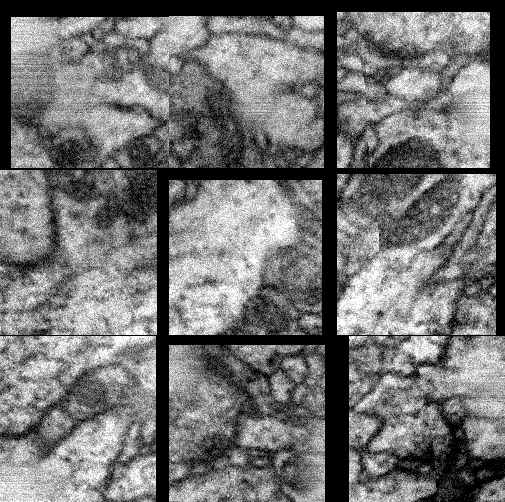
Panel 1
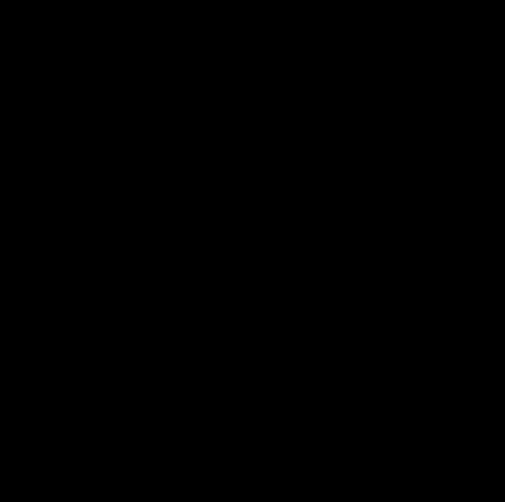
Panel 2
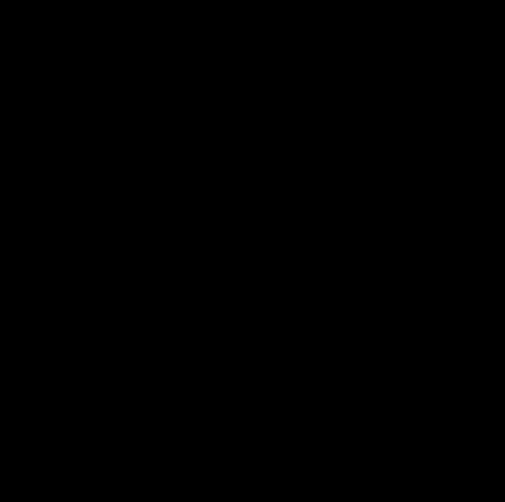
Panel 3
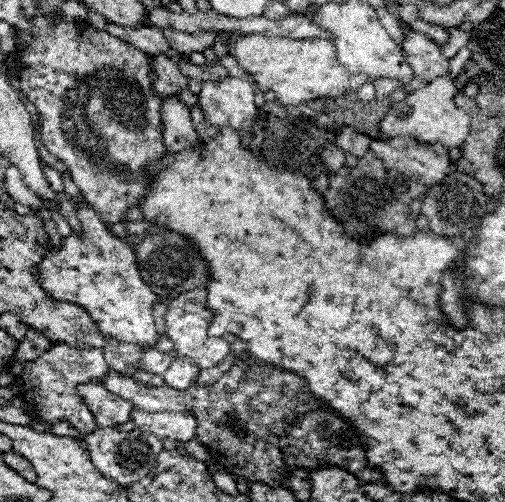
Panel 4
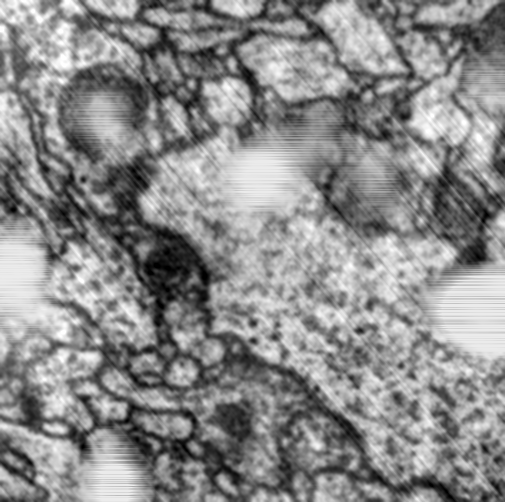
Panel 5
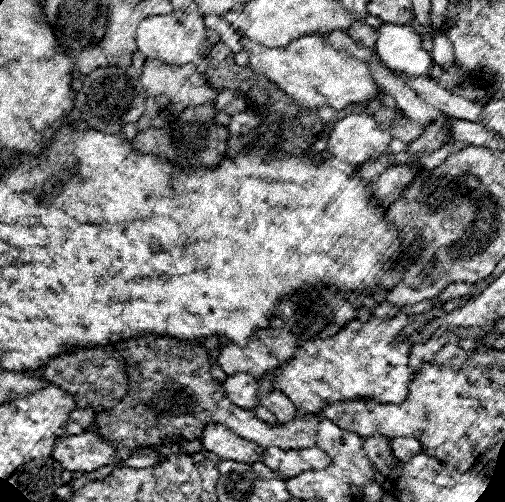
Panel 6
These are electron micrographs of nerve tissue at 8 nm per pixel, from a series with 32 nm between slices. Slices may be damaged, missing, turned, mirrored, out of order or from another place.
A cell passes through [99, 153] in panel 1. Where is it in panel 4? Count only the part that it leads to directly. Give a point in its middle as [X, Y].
[429, 164]

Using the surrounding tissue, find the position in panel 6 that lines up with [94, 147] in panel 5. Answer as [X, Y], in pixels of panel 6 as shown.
[441, 253]

